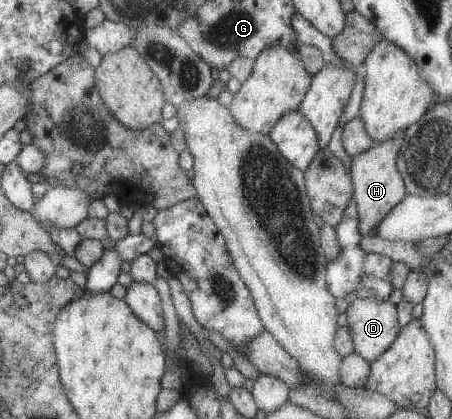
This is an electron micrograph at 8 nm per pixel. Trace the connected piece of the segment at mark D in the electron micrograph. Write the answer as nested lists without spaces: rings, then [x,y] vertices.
[[[356,299],[348,304],[345,313],[353,352],[368,362],[378,358],[401,329],[396,321],[396,305],[390,301]]]

